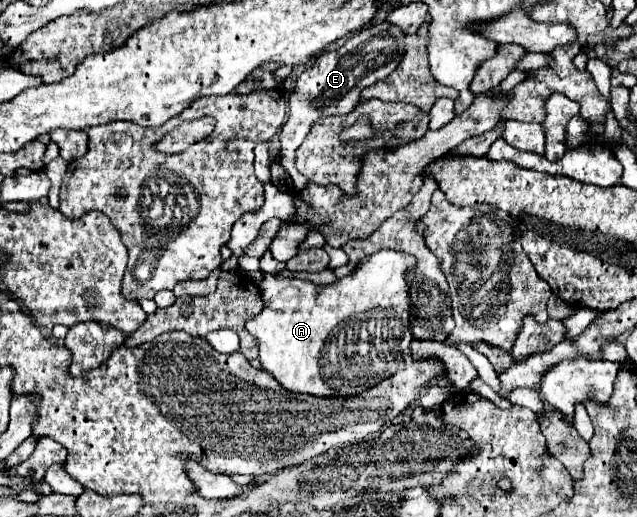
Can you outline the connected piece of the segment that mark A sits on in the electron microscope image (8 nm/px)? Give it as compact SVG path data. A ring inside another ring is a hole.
M382 249L358 263L358 267L330 285L314 285L304 279L266 279L258 285L264 309L246 321L250 335L258 339L258 357L262 369L274 375L288 391L312 393L320 397L356 395L366 387L390 377L410 347L410 293L406 273L416 269L416 257L404 251Z

